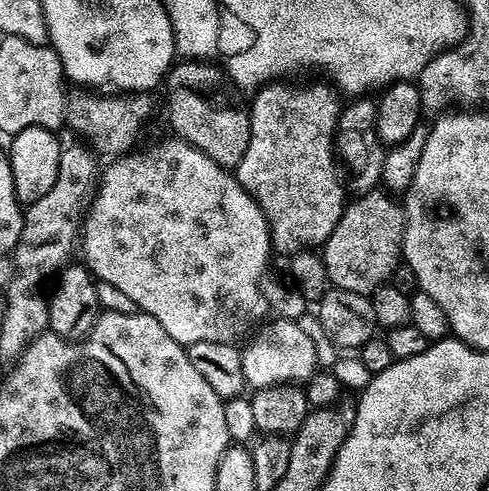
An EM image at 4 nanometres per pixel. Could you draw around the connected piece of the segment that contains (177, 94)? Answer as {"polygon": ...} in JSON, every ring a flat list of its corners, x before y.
{"polygon":[[185,58,174,63,163,81,165,88,165,104,169,107,169,122,177,132,176,135,187,144,192,144,207,158,220,168,236,169,237,164,247,154,247,142,251,142,251,122,247,100,244,100,242,89,229,77,220,63,210,62,206,59]]}

